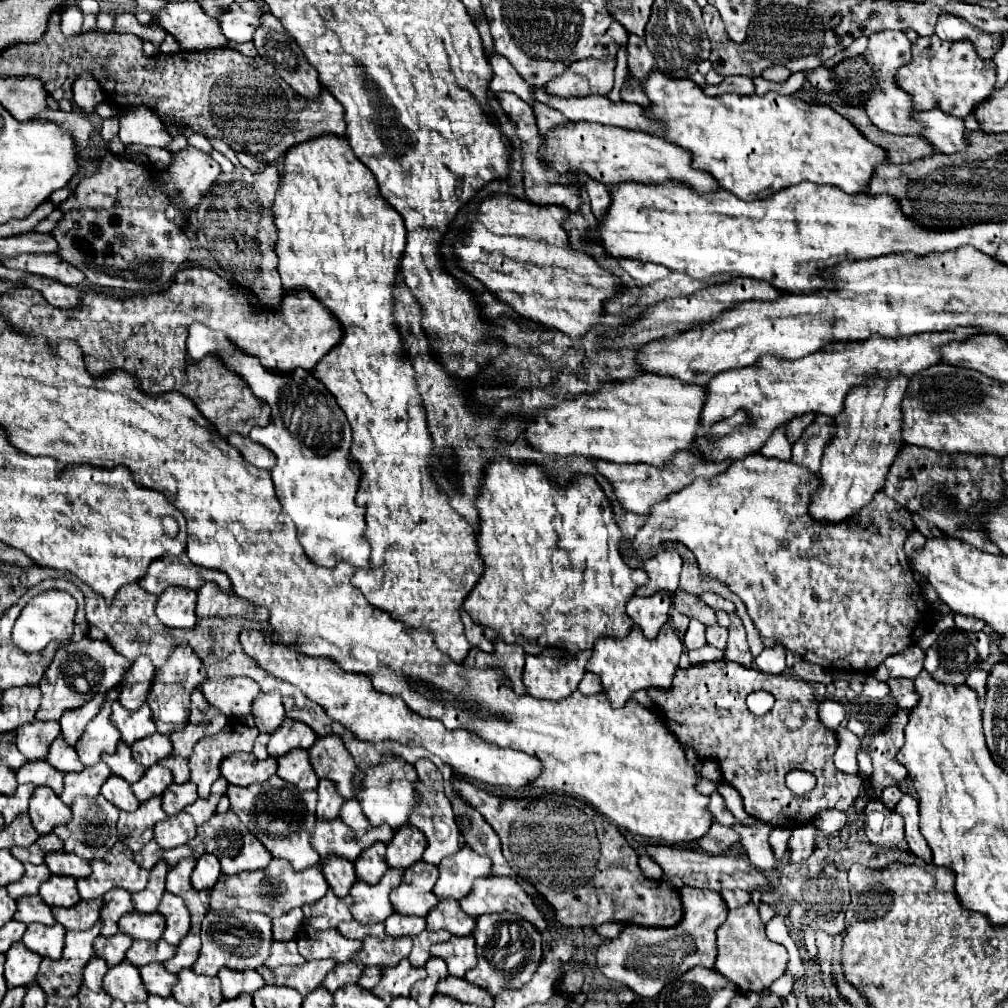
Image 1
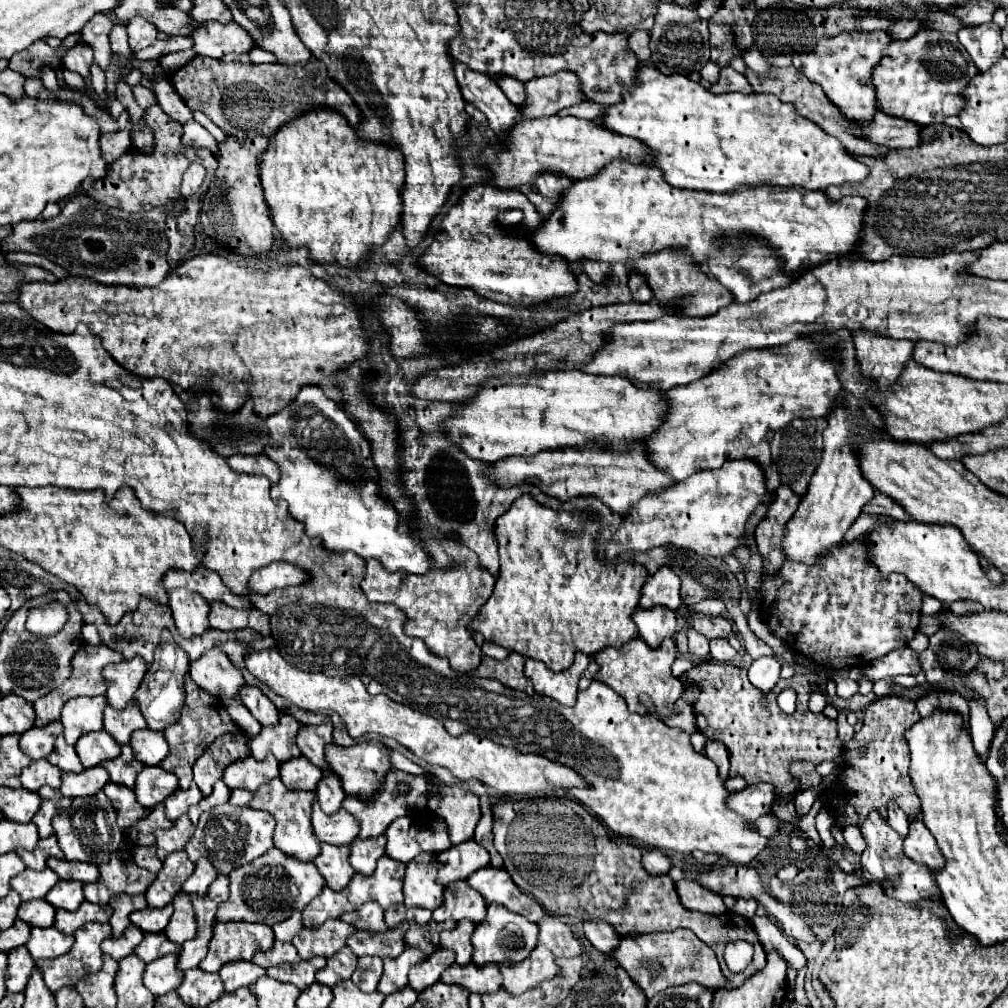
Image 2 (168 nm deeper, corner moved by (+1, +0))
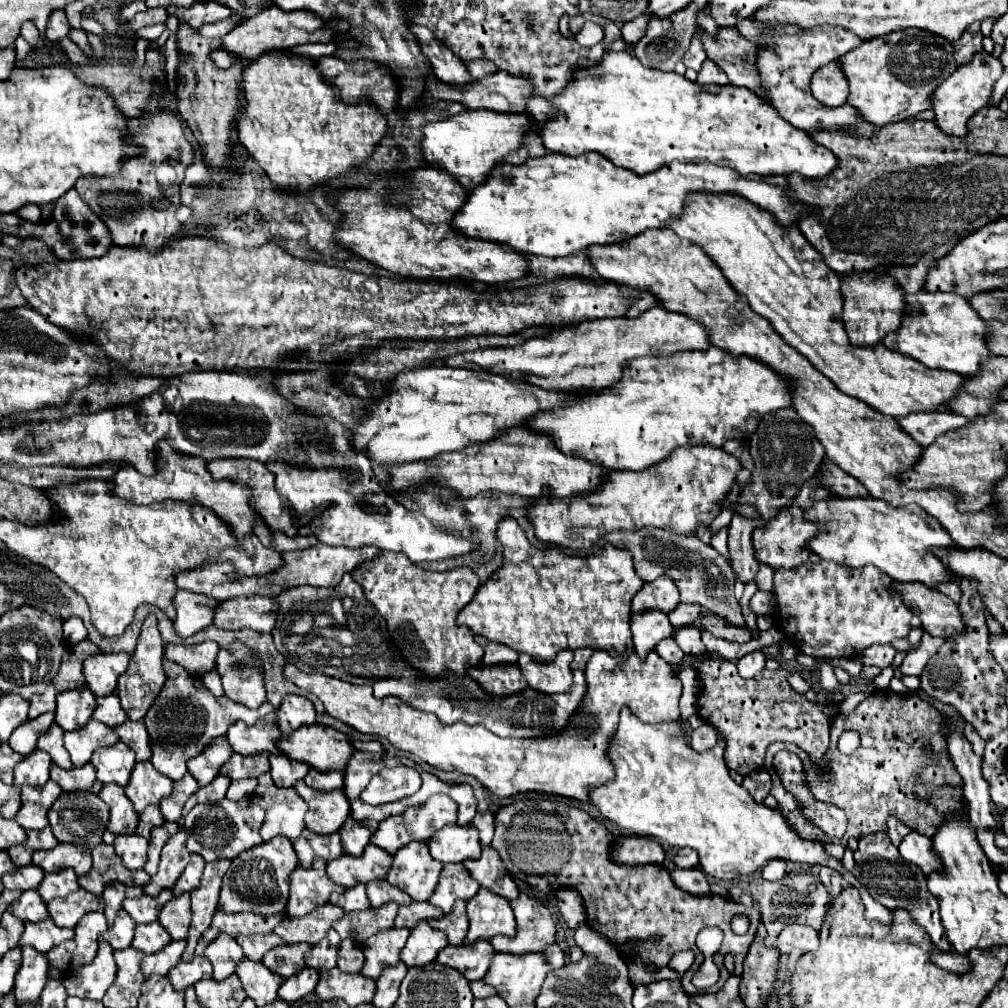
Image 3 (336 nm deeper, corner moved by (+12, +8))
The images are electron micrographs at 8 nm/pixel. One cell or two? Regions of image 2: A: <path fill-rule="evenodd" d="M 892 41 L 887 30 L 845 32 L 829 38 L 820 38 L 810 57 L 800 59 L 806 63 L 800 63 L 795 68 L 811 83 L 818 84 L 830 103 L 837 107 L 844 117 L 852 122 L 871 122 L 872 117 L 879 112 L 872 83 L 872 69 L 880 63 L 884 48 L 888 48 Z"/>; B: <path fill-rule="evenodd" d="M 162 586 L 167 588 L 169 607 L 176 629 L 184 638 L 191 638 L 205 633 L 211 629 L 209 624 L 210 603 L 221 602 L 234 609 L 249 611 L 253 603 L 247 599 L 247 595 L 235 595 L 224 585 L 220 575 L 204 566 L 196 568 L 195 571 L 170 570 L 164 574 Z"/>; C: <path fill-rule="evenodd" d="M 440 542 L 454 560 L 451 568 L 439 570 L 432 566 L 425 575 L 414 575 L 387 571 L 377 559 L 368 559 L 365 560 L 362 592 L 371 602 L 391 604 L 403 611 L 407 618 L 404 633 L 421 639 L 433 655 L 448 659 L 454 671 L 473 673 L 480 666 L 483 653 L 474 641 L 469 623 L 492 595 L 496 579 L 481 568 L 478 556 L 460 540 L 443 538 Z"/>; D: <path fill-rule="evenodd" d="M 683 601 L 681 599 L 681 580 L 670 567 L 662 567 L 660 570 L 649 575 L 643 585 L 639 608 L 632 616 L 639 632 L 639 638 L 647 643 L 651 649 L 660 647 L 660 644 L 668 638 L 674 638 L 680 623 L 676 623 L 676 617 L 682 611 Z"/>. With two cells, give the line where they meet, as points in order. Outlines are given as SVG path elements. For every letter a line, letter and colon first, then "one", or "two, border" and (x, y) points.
A: one
B: two, border (168, 592), (172, 588), (182, 587), (192, 590), (210, 602)
C: one
D: two, border (639, 608), (661, 605), (678, 613)

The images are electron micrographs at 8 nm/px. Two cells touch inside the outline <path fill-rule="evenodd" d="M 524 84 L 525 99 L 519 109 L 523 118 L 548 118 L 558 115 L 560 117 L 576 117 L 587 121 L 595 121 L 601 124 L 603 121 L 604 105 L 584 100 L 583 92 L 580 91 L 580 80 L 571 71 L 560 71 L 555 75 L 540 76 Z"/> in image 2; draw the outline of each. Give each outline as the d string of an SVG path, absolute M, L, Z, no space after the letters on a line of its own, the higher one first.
M571 71L540 76L523 84L525 99L519 106L523 118L548 118L584 100L580 80Z
M583 100L576 105L572 105L572 107L564 108L557 115L560 117L576 117L578 119L595 121L597 124L601 124L603 121L604 108L605 106L601 103L594 103L593 101Z

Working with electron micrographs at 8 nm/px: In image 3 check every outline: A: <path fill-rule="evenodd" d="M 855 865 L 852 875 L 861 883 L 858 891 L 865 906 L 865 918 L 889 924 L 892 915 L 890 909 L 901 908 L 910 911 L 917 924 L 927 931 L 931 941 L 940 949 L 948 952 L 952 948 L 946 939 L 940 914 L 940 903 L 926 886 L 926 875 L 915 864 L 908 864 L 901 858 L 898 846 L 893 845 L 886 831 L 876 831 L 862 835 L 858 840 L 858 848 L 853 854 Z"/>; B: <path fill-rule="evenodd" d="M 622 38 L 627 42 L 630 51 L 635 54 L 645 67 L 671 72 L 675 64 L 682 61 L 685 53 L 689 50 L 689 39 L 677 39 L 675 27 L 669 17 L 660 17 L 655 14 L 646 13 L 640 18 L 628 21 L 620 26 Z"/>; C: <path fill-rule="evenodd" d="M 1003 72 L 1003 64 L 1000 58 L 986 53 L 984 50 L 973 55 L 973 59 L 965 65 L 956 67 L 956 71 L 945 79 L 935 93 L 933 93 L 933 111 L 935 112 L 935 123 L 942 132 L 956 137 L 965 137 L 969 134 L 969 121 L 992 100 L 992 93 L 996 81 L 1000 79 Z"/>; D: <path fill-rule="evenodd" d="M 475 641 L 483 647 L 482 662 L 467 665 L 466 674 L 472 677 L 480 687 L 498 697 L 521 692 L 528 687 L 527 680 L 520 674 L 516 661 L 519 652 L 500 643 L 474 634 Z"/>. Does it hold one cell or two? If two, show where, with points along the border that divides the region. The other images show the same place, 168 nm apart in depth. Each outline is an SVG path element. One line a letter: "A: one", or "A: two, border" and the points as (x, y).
A: two, border (860, 885), (875, 898), (889, 909)
B: two, border (649, 14), (645, 33), (630, 47)
C: one
D: two, border (482, 663), (499, 663), (515, 663)

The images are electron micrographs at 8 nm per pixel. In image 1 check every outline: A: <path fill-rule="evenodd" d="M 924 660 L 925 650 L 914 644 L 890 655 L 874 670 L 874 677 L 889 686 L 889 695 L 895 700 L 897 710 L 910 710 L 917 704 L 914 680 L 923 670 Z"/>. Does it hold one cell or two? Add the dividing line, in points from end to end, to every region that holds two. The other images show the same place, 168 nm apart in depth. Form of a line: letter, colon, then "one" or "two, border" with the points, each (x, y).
A: two, border (913, 680), (910, 677), (892, 677), (885, 682)

